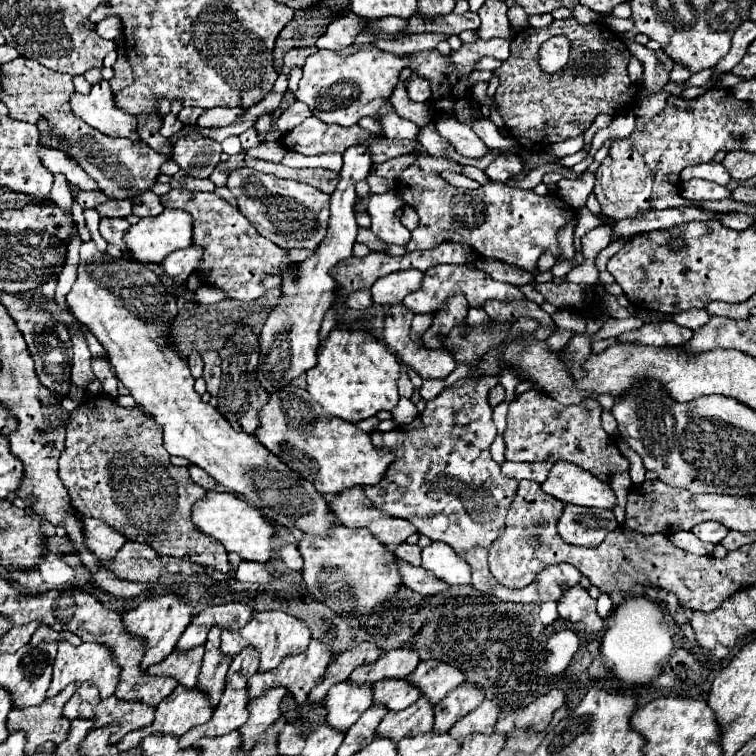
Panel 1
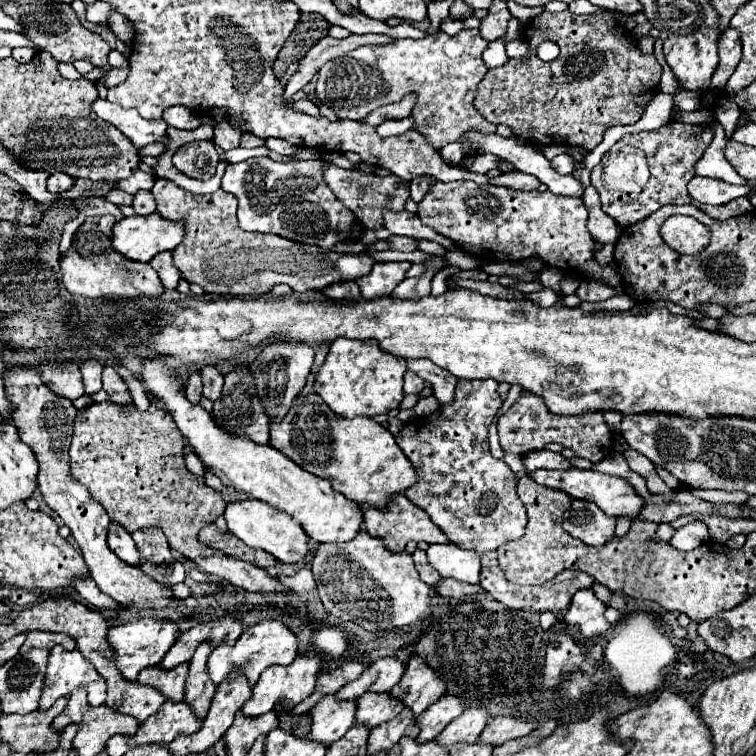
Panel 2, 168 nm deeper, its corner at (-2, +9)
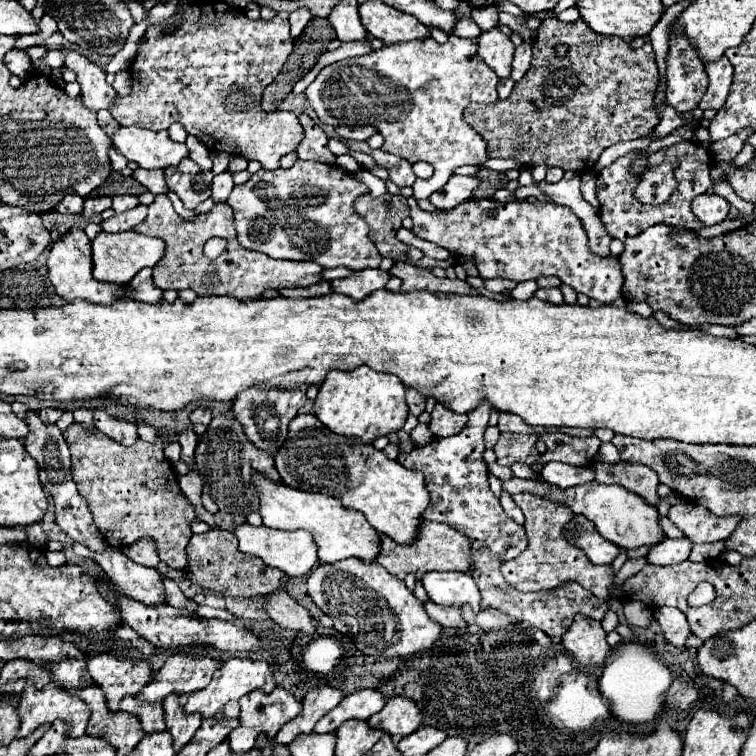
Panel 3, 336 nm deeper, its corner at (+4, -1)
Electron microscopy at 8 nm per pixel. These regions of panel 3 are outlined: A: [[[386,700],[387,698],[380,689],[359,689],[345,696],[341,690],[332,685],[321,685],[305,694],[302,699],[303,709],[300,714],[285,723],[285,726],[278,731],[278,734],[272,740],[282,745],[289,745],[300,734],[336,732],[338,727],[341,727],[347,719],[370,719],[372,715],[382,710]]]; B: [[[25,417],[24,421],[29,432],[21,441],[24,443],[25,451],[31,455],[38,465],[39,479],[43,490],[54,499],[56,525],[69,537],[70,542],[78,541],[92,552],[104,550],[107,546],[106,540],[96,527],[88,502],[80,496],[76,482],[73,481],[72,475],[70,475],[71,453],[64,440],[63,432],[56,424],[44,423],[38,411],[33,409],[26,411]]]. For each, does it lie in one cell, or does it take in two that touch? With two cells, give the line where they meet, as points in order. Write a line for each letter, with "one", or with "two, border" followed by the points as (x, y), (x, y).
A: two, border (345, 696), (315, 723), (313, 731)
B: one

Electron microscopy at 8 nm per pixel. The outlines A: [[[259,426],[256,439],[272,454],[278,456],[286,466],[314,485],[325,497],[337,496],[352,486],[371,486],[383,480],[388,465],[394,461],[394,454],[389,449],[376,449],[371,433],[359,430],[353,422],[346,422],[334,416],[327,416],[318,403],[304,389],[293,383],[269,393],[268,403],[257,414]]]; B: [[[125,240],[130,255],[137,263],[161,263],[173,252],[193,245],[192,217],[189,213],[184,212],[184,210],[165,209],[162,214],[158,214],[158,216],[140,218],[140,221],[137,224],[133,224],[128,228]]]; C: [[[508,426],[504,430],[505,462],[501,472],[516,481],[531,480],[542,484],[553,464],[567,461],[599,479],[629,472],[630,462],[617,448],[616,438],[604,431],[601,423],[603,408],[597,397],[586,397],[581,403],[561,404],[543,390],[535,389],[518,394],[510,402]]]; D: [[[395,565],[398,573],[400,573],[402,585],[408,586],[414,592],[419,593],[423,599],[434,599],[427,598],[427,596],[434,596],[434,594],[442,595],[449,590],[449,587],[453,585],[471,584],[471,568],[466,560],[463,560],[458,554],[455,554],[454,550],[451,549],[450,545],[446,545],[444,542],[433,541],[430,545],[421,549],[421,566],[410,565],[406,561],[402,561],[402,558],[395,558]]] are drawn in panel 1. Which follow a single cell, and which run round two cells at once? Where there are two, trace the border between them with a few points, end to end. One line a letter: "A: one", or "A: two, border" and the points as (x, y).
A: one
B: one
C: two, border (506, 461), (549, 461), (552, 464)
D: two, border (420, 567), (424, 567), (449, 586)

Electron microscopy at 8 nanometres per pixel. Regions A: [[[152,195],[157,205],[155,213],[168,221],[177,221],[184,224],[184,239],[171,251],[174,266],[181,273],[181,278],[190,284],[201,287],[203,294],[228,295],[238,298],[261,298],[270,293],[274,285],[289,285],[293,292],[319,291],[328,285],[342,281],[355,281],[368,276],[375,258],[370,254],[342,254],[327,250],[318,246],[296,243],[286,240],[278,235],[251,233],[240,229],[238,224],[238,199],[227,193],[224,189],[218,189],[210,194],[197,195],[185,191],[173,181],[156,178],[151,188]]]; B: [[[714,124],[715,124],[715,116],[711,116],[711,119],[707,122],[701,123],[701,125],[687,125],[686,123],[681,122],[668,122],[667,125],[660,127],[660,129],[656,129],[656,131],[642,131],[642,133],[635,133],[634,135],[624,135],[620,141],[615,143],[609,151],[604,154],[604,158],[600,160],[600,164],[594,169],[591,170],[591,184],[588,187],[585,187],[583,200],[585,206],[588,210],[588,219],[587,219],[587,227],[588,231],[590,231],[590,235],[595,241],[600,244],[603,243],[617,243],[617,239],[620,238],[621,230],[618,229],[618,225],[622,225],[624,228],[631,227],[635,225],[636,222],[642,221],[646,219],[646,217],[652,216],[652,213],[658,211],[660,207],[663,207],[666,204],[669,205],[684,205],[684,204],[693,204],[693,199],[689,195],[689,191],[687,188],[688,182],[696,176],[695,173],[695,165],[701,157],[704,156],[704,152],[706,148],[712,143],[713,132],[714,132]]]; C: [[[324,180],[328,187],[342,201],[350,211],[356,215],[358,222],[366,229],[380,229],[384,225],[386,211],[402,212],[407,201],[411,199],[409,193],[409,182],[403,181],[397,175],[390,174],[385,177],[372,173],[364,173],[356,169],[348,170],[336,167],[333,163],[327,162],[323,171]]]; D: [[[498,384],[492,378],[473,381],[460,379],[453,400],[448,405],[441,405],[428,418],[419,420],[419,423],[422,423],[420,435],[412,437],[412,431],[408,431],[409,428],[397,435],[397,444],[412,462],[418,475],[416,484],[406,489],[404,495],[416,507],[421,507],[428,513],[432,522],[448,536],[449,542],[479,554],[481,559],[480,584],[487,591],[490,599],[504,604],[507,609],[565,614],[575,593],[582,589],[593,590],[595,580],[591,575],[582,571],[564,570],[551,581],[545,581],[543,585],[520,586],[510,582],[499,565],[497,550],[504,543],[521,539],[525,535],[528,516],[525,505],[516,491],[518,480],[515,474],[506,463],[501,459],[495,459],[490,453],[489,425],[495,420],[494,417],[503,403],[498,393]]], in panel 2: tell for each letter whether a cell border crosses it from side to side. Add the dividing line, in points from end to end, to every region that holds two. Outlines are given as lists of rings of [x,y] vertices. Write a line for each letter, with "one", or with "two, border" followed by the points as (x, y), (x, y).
A: one
B: two, border (591, 183), (598, 194), (600, 207), (618, 224)
C: one
D: one

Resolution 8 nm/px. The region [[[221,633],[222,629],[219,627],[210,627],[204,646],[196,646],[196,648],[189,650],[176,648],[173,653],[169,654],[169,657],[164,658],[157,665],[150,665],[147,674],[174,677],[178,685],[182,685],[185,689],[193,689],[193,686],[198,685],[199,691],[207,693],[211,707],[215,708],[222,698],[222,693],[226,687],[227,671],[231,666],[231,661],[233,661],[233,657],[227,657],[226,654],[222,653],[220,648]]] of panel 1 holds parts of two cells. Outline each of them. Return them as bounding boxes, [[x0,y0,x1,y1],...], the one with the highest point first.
[[197,627,233,708],[148,646,204,689]]

